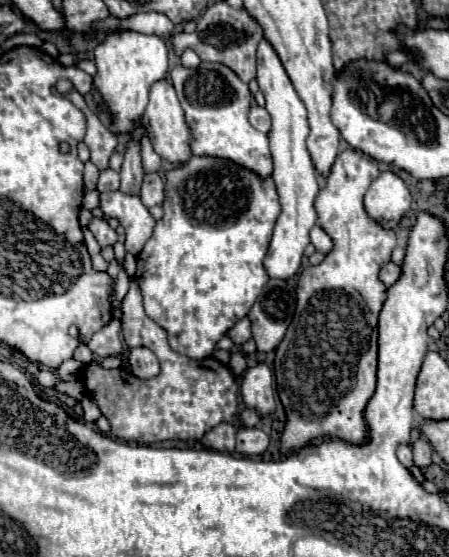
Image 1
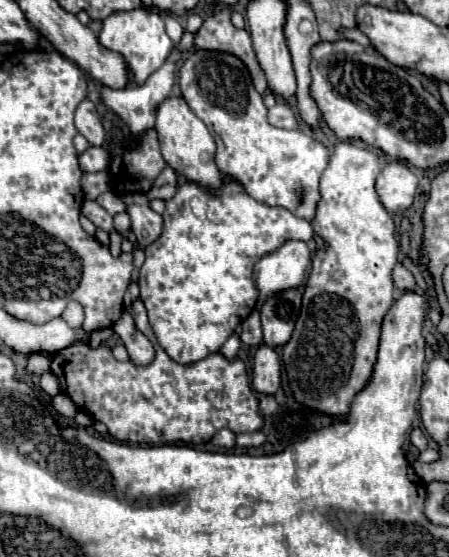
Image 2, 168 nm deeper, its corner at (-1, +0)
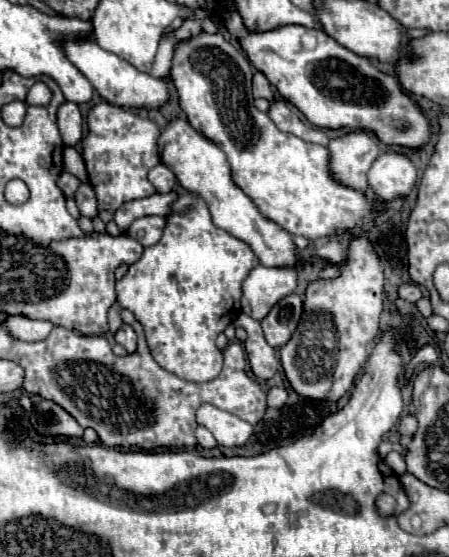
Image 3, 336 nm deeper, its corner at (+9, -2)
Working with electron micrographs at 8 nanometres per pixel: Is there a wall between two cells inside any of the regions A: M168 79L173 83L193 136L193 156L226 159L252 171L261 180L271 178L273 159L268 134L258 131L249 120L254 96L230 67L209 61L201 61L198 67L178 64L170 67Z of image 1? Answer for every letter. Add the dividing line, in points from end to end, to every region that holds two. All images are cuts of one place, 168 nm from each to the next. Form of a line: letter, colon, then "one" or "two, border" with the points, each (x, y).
A: one

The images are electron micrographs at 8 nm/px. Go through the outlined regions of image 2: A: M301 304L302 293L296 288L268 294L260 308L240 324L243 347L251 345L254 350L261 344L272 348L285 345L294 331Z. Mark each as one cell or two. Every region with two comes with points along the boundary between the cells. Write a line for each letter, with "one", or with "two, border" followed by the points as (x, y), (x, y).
A: two, border (257, 309), (260, 326), (263, 343)

